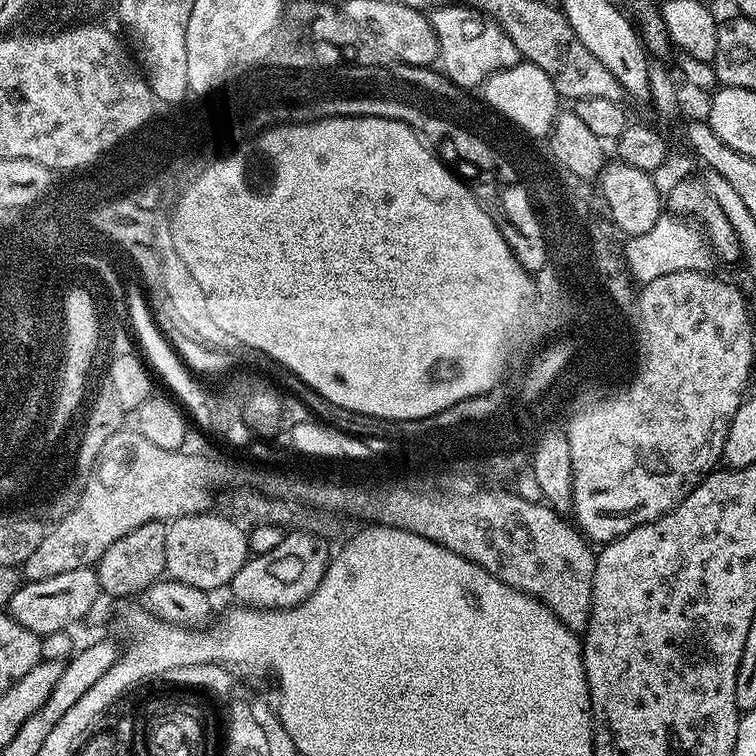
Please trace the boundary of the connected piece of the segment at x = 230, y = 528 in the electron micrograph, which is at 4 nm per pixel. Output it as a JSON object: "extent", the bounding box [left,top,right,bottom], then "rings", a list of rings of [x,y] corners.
{"extent":[165,512,248,592],"rings":[[[215,512],[184,515],[166,527],[165,573],[176,581],[207,592],[227,587],[248,560],[248,533],[233,517],[218,516]]]}

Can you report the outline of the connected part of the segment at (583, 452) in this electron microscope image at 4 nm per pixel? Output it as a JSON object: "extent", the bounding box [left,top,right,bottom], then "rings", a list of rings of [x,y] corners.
{"extent":[566,271,752,546],"rings":[[[707,271],[667,272],[662,278],[654,278],[639,289],[635,297],[634,308],[640,311],[640,350],[642,360],[640,375],[627,381],[621,392],[584,408],[566,425],[570,442],[570,462],[572,463],[572,506],[571,515],[576,515],[575,525],[593,545],[603,546],[622,534],[634,530],[643,524],[654,522],[674,506],[678,506],[695,490],[700,481],[708,476],[721,463],[724,455],[724,443],[728,437],[728,427],[734,414],[745,399],[748,388],[748,375],[752,372],[752,320],[748,317],[748,304],[744,296],[732,284],[719,280],[716,276],[707,276]]]}

